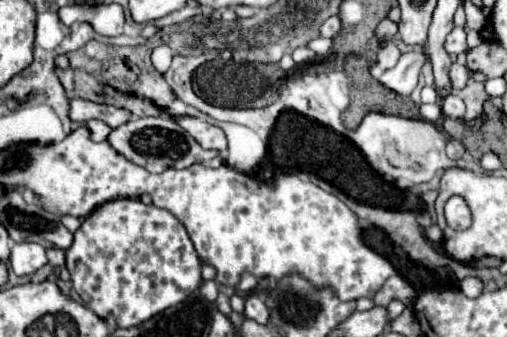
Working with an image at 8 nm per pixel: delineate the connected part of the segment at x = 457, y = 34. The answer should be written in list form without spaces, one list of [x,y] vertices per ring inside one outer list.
[[[454,27],[446,37],[445,49],[451,55],[459,55],[468,50],[465,27]]]

